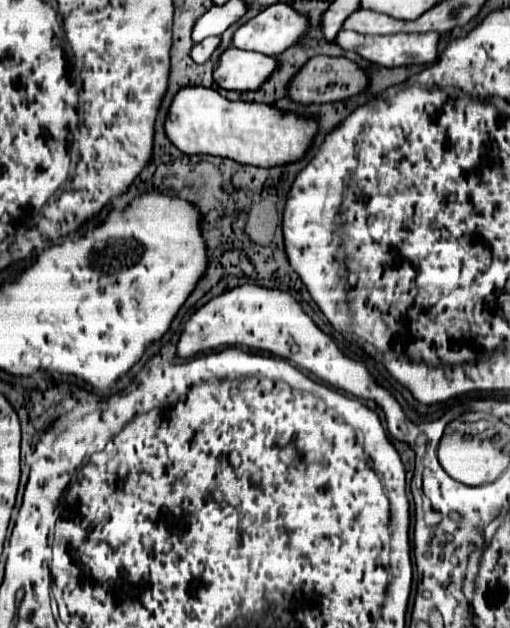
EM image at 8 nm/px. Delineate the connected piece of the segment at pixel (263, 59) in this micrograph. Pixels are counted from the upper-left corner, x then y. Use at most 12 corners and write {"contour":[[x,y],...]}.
{"contour":[[226,49],[214,79],[246,93],[274,75],[276,57]]}

